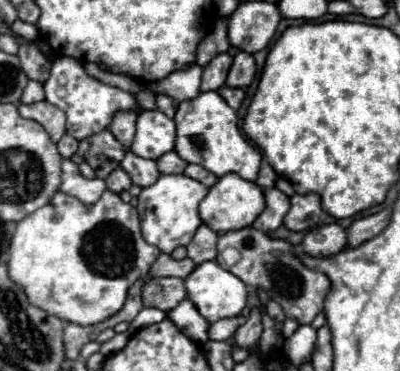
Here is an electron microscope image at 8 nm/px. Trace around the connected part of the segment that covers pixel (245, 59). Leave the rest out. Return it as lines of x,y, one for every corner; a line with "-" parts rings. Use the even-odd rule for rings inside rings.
236,53
234,57
234,63
230,67
230,73
228,73
228,79
226,79
226,85
228,87
248,87
254,79
254,73
256,73
256,63
254,63
254,57
250,53

